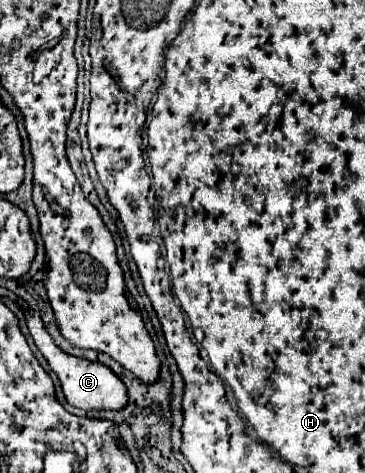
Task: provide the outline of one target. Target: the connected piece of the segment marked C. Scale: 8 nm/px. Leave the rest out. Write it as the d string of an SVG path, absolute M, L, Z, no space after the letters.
M34 310L34 314L26 314L26 320L28 320L28 330L34 338L34 344L38 346L38 350L44 354L44 358L48 360L50 368L54 370L54 374L58 376L60 384L62 384L62 390L64 390L64 396L68 400L70 406L74 408L82 408L82 410L100 410L100 408L110 408L110 410L120 410L126 406L128 402L128 396L126 396L126 386L122 384L122 380L104 364L100 364L98 360L96 362L90 362L86 358L76 358L76 356L70 356L66 354L64 350L60 350L54 340L50 338L50 334L46 332L44 328L44 322L40 318L40 314Z

